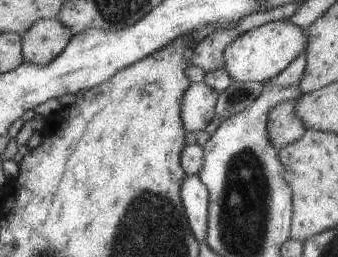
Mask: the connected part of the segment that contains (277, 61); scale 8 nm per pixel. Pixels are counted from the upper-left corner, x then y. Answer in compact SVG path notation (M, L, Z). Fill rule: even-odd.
M285 20L269 21L239 35L229 44L223 53L224 67L233 81L255 81L263 84L287 68L304 51L307 43L308 36L300 26Z

